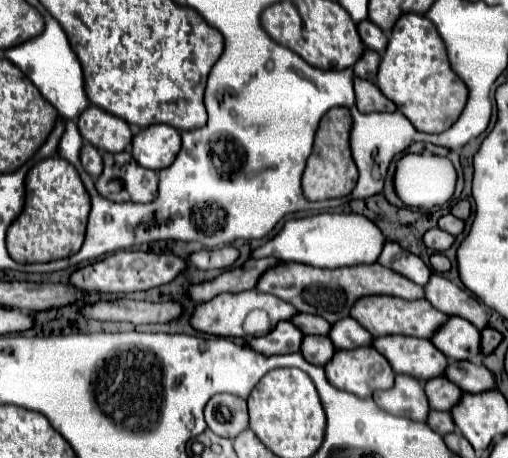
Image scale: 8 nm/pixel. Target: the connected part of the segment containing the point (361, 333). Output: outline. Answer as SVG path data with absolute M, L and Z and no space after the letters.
M341 318L341 322L335 322L329 330L329 338L333 340L335 348L359 348L359 346L371 346L373 336L353 318Z

